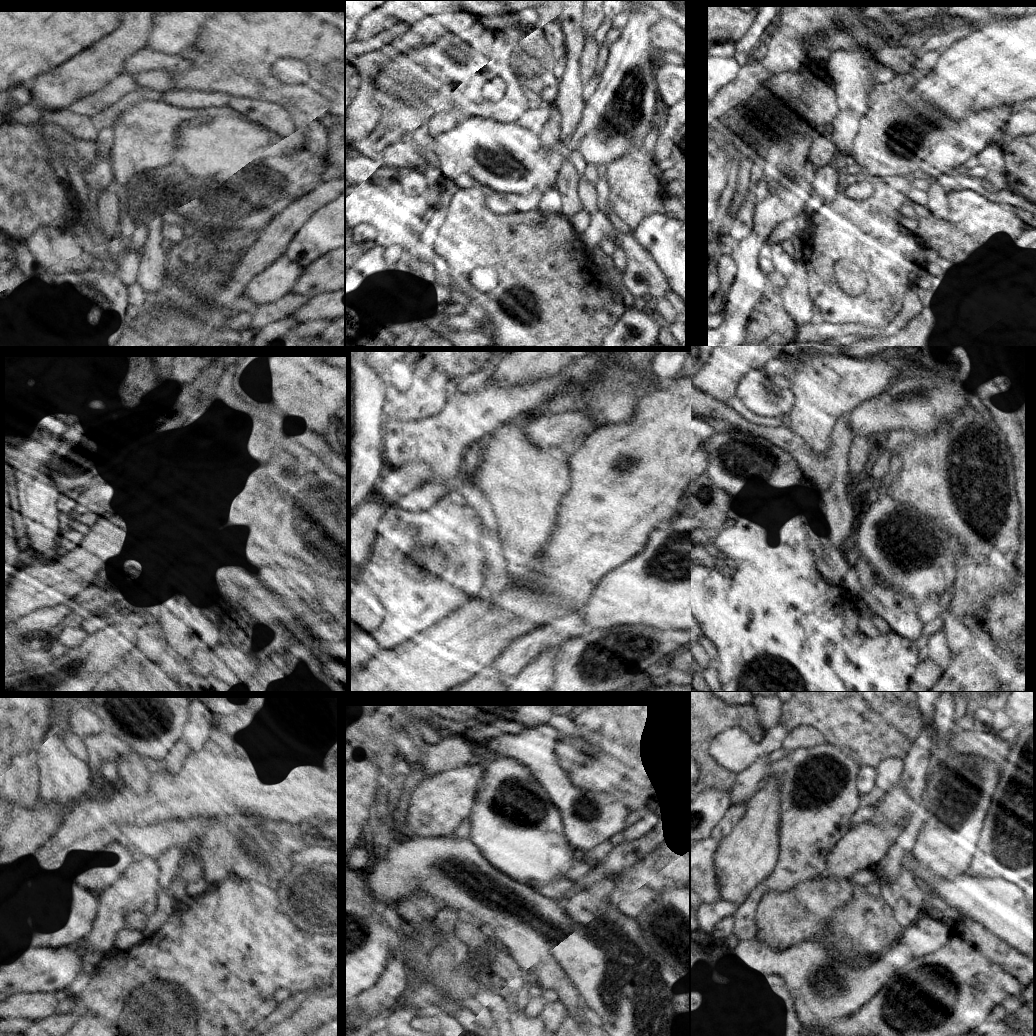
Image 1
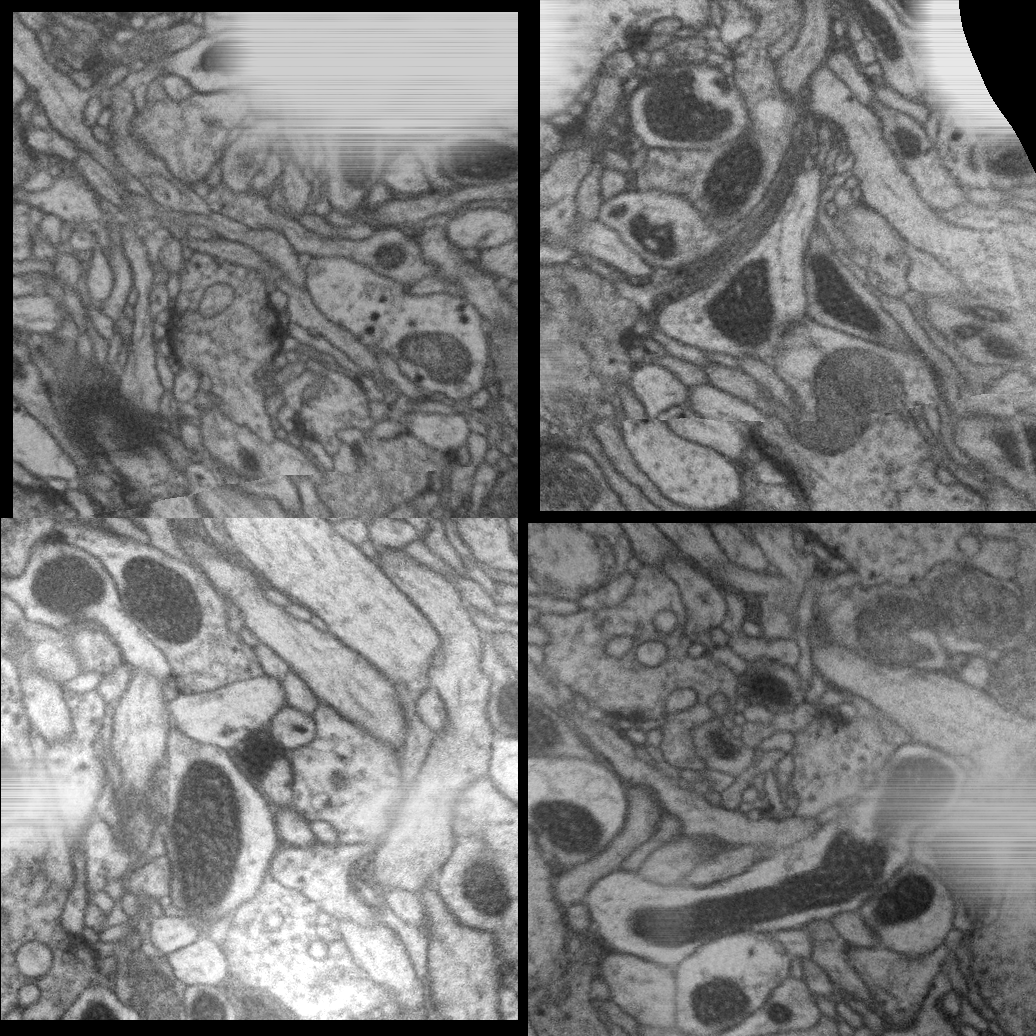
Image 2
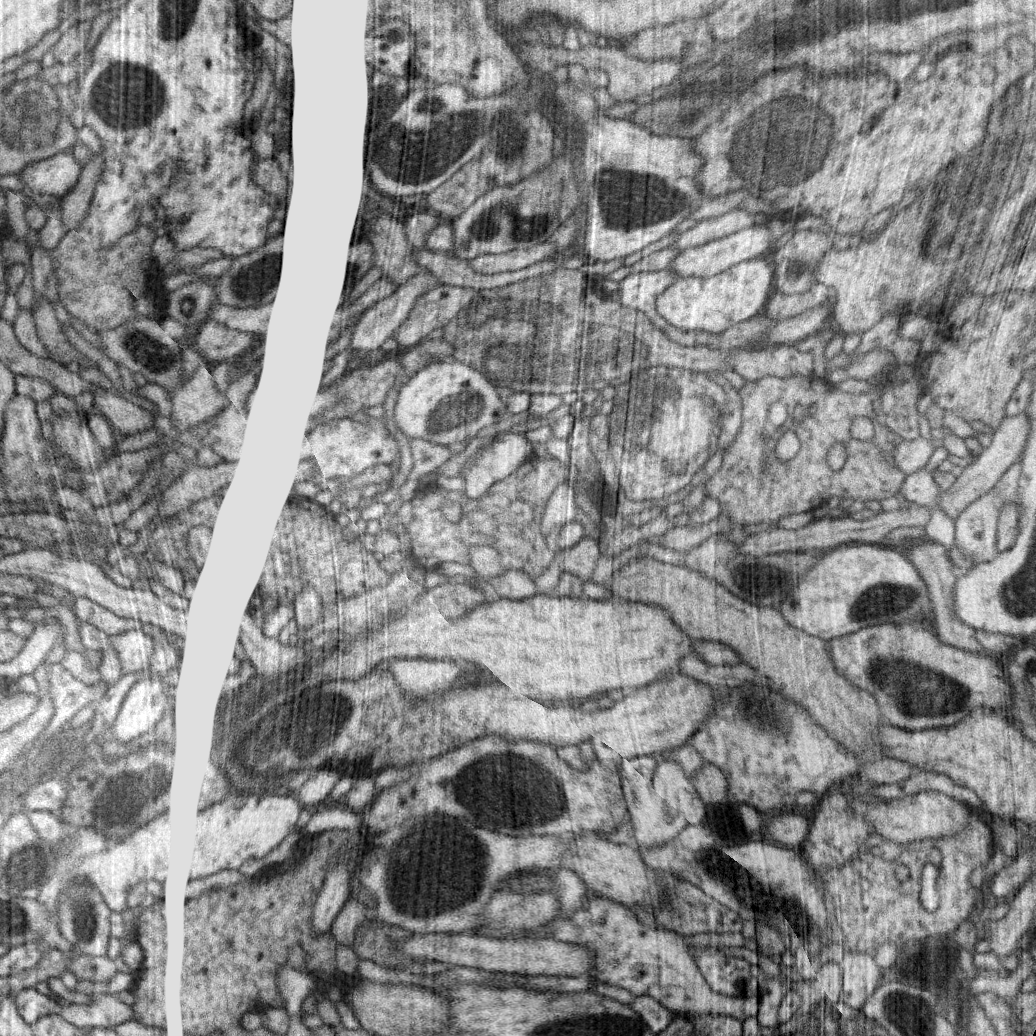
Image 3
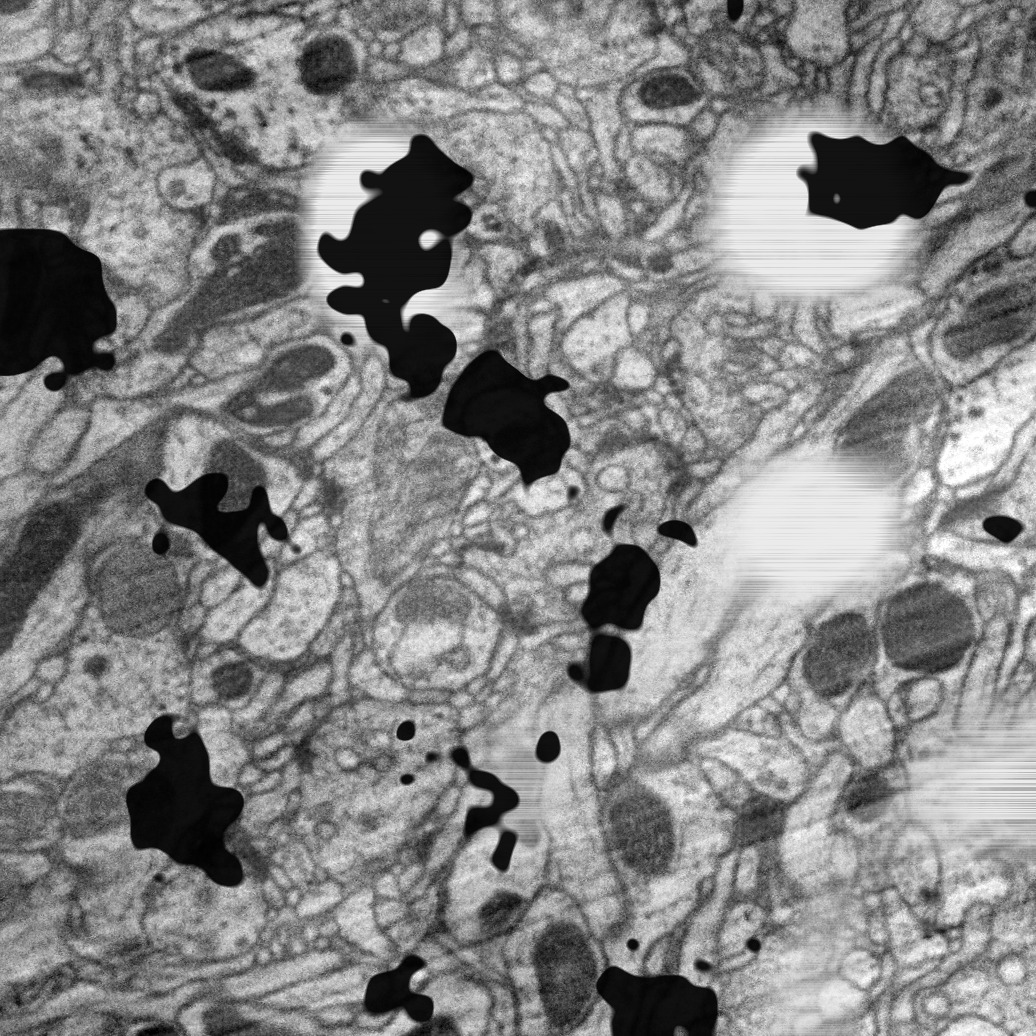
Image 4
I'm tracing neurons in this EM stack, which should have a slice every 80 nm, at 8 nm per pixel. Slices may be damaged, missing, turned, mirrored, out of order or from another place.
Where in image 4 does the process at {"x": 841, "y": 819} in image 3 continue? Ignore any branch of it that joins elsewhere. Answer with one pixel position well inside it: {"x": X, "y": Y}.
{"x": 743, "y": 920}

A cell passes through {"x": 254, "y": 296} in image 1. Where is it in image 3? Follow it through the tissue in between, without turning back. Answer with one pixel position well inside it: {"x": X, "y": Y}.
{"x": 638, "y": 293}

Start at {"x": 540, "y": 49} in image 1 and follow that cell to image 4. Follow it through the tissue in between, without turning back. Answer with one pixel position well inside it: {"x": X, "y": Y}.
{"x": 653, "y": 182}

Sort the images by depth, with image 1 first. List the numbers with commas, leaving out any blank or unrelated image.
1, 2, 3, 4

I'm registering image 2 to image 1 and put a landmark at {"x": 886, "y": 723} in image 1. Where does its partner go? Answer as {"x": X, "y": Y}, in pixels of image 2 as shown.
{"x": 36, "y": 874}

